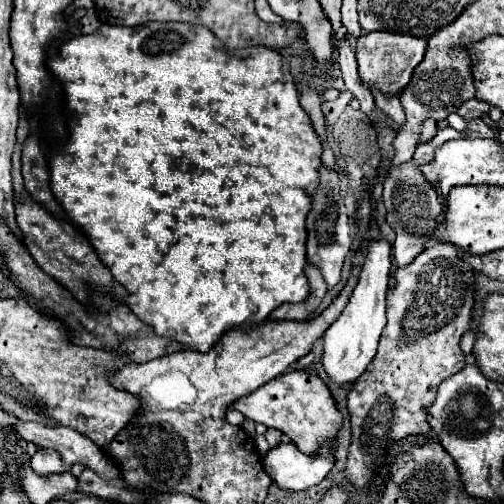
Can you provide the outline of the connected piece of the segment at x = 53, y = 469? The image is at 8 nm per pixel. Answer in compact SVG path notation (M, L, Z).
M39 449L33 459L31 459L31 467L35 473L39 475L47 475L47 473L65 473L71 471L69 465L63 465L59 451L55 449Z

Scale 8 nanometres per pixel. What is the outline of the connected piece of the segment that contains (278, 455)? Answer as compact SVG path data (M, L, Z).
M331 441L325 449L315 455L303 455L293 443L281 443L263 457L267 475L281 487L303 491L323 481L323 477L333 469L335 455Z

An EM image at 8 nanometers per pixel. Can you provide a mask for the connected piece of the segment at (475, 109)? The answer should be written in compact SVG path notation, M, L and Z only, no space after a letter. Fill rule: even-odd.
M471 99L467 103L461 103L457 113L465 119L465 121L471 121L475 117L483 117L487 115L490 111L490 105L488 103L483 103L483 101L477 101L477 99Z

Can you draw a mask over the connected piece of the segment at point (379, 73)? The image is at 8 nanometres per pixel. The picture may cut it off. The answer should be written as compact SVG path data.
M375 31L365 33L357 39L357 63L359 63L359 77L363 85L367 85L371 91L381 91L385 97L395 97L407 87L411 81L413 69L423 59L427 47L427 39L411 37L411 35L397 35L387 31Z

